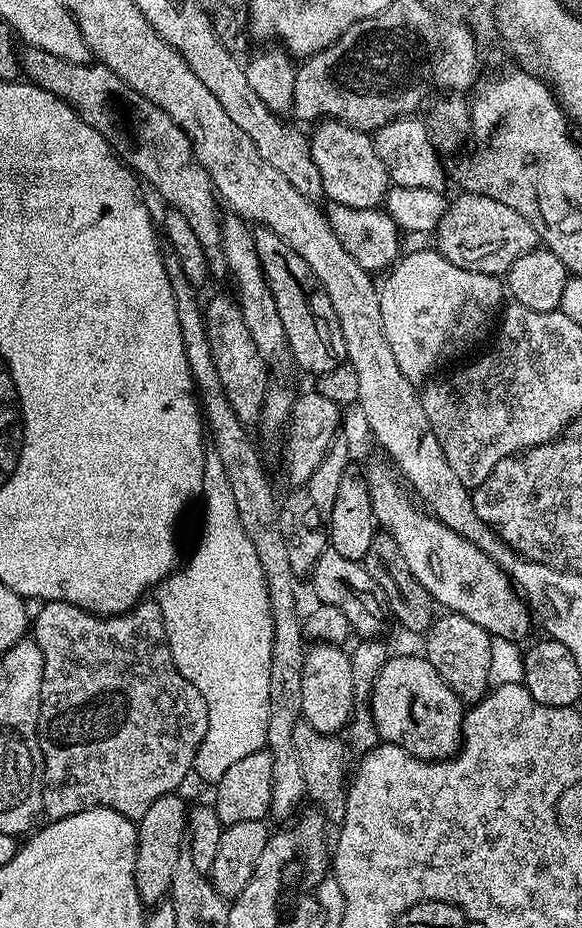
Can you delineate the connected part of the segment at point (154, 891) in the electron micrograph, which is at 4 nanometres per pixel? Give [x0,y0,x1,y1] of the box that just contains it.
[134,792,189,906]

